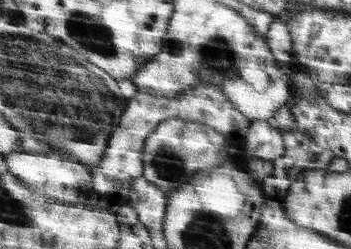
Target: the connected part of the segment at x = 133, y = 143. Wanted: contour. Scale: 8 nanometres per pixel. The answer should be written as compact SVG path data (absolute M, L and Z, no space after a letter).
M212 83L196 85L175 99L169 99L158 93L139 91L130 100L128 111L121 125L113 132L102 164L92 171L94 195L90 195L87 201L89 206L103 207L119 215L124 205L131 205L130 194L133 182L143 176L146 170L144 160L146 143L156 133L160 123L169 121L169 119L189 119L193 122L206 123L232 137L246 137L252 126L249 117L239 111L233 100Z

